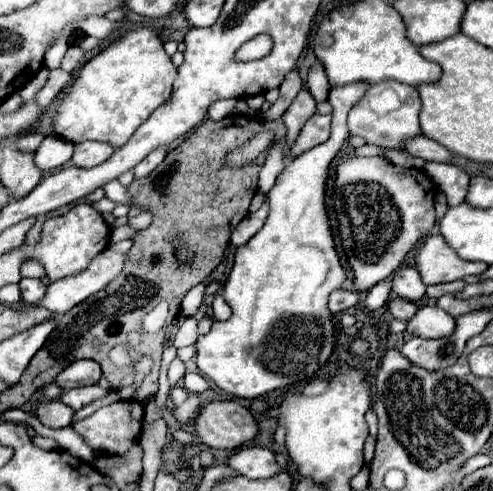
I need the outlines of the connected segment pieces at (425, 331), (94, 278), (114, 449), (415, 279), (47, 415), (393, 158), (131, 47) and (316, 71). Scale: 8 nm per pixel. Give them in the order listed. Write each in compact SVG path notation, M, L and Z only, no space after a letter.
M421 306L407 322L407 332L419 338L443 338L455 330L455 318L439 306Z
M103 250L87 270L75 276L61 278L57 282L51 282L47 286L47 292L39 304L27 304L21 302L15 310L29 310L29 308L47 308L55 314L65 314L73 306L81 304L101 288L105 288L115 276L121 274L125 264L125 254L113 252L113 250Z
M123 400L115 402L111 406L105 406L91 414L89 418L83 418L73 424L73 430L83 436L83 440L101 454L125 454L131 446L137 444L141 434L141 422L143 422L143 404L137 400Z
M405 266L399 272L395 272L393 292L403 300L411 300L411 302L421 300L425 296L425 284L419 276L419 270L413 266Z
M61 400L43 402L37 408L37 418L41 420L43 426L49 426L49 428L65 428L65 426L71 426L73 414L75 414L75 410L69 408L69 406L65 406Z
M385 150L385 158L389 162L393 162L393 164L397 164L397 166L403 166L403 168L417 168L417 170L421 170L423 164L425 164L425 160L409 156L403 150Z
M145 26L133 28L77 72L73 84L59 98L55 132L73 144L97 140L123 146L135 134L135 128L167 100L175 76L177 68L165 54L159 36Z
M315 60L313 66L309 68L307 86L309 86L309 90L311 90L311 94L315 96L317 102L327 100L327 94L329 94L329 82L327 82L325 68L323 68L323 64L321 64L319 60Z

